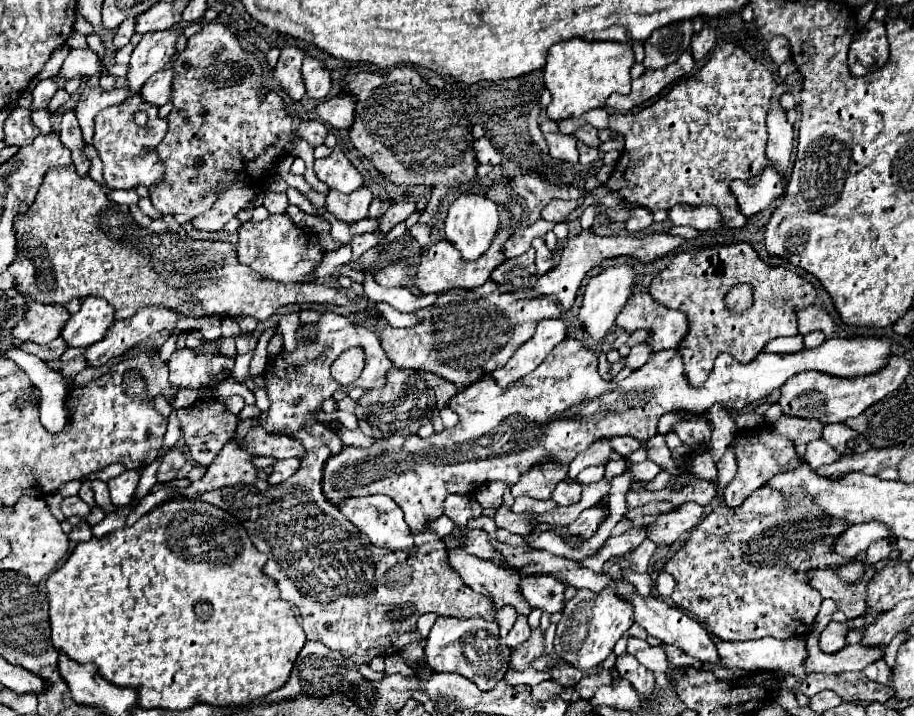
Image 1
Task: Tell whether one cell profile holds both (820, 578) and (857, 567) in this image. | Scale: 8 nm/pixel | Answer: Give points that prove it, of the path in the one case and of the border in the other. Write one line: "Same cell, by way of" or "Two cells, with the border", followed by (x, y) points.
Two cells, with the border (834, 569), (834, 571), (838, 574), (838, 577), (845, 579), (847, 582), (857, 583), (862, 581), (863, 576), (867, 576)

